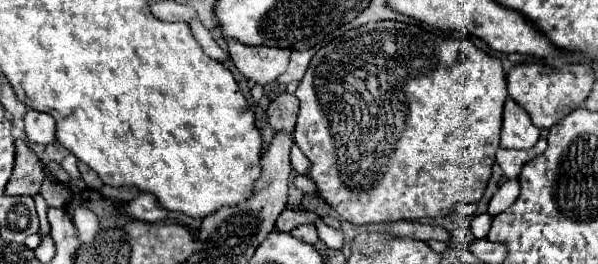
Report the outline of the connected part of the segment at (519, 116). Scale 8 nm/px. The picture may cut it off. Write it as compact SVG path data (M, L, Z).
M511 97L505 101L503 109L503 129L501 129L501 147L509 149L531 149L539 139L539 129L531 123L527 111L517 105Z

